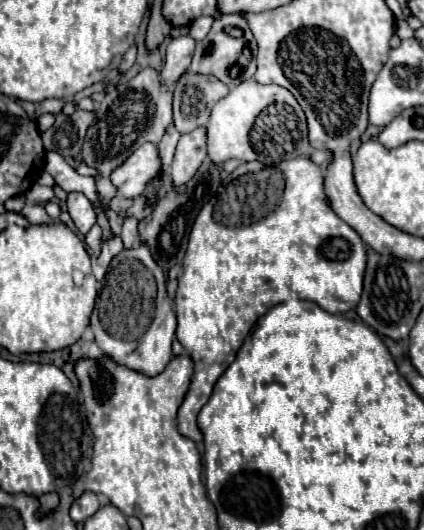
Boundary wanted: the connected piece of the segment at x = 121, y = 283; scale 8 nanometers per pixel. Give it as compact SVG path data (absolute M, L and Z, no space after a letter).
M140 242L124 248L110 264L106 282L96 300L90 326L96 344L118 364L148 376L160 374L172 358L172 340L176 332L176 314L166 294L164 270L156 264L148 244Z

